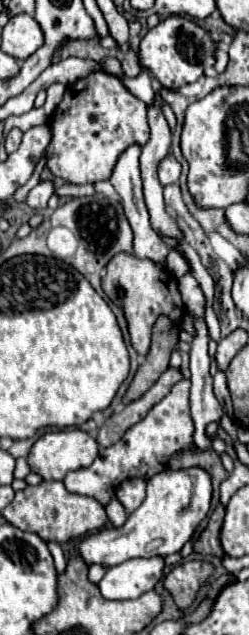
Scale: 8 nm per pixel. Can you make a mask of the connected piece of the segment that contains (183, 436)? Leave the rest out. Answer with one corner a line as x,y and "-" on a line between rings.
181,379
169,391
169,395
165,399
161,399
147,413
145,419
141,419
137,425
127,429
127,433
123,435
123,439
119,443
115,443
107,449
99,449
97,459
89,467
69,471
63,481
67,491
93,497
103,507
107,507
107,503
115,495
115,489
121,481
125,481
129,477
139,477
139,479
149,481
153,475
167,469
171,455
175,455
179,451
195,451
197,449
197,445
193,441
195,427
193,427
189,409
185,409
185,397
189,395
189,387
191,387
191,383
187,379

